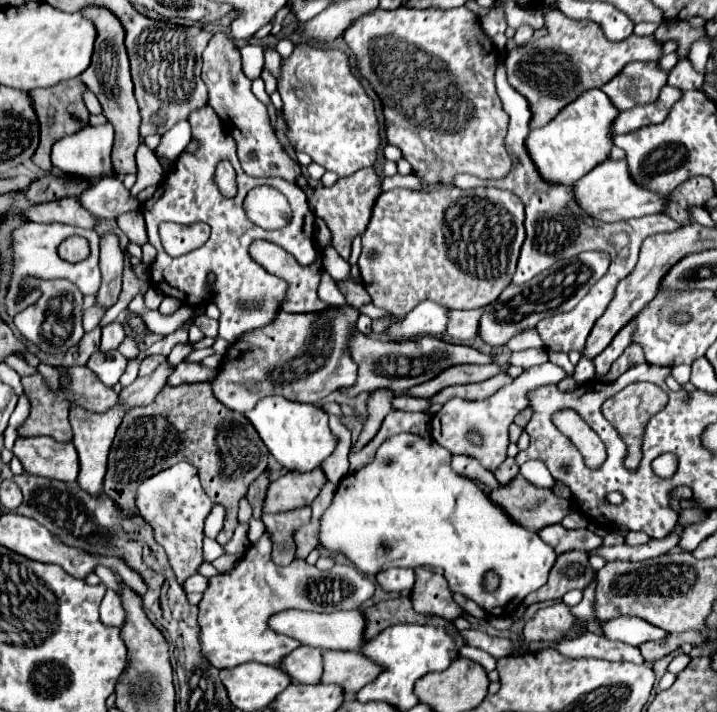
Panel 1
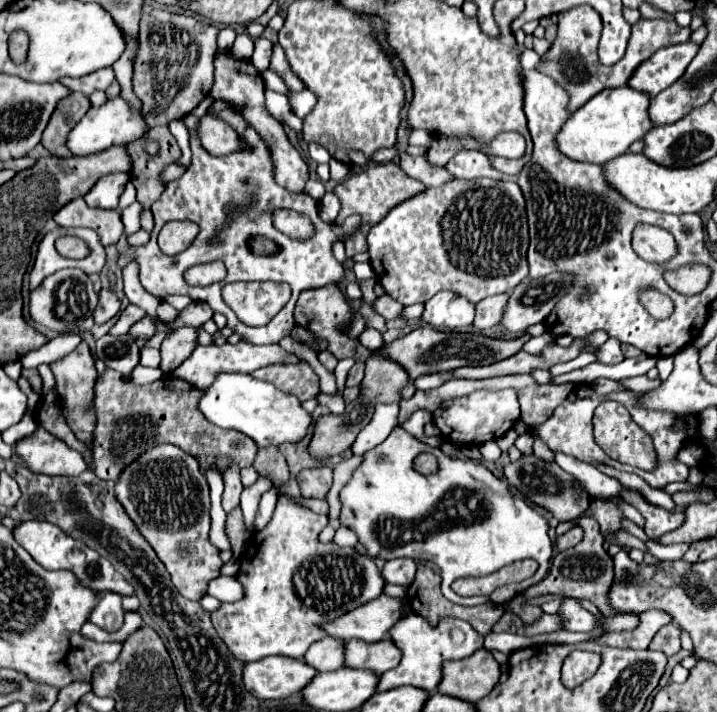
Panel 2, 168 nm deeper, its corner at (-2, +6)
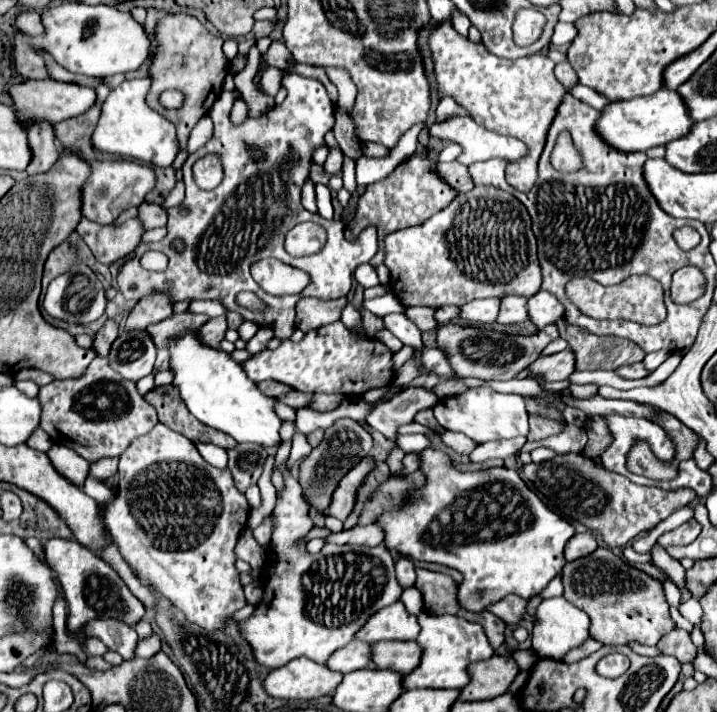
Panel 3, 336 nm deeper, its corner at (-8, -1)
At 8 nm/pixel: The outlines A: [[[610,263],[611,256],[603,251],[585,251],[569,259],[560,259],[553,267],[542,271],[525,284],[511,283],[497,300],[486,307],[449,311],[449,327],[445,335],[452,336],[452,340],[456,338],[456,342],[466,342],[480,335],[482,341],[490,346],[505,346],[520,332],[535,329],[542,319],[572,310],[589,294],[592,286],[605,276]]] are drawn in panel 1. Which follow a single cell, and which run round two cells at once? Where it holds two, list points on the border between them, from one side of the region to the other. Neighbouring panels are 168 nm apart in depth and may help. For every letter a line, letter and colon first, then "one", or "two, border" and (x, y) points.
A: two, border (485, 307), (478, 324), (479, 334)

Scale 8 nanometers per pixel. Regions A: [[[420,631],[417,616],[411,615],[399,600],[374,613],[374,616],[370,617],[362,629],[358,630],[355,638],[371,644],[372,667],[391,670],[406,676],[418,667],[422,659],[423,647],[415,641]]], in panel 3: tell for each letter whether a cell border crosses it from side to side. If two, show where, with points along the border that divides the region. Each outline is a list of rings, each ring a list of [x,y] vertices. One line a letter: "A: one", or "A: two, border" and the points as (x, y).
A: two, border (414, 640), (380, 640), (371, 644)

